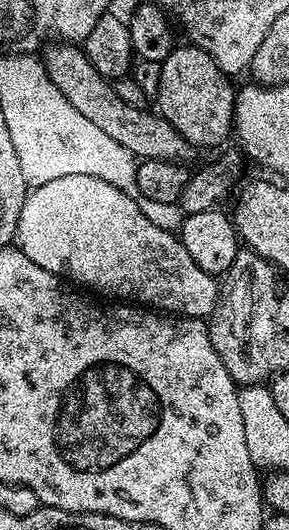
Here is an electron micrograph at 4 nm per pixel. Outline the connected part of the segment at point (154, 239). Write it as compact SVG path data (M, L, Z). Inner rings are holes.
M68 175L67 177L59 177L56 181L47 181L47 185L34 187L25 196L25 204L19 213L16 246L20 247L23 253L27 253L27 257L31 257L31 261L35 261L35 265L41 265L43 269L47 269L52 275L68 276L67 274L69 274L75 282L82 283L85 287L94 287L95 290L102 291L105 295L114 295L117 298L114 300L128 301L130 304L140 305L146 309L160 309L162 312L172 313L174 316L187 319L204 320L212 315L219 298L218 280L214 276L203 273L197 267L191 266L189 254L187 249L182 247L180 238L169 233L162 233L157 230L155 225L144 221L125 223L125 203L127 203L125 194L119 189L115 189L115 185L107 185L107 181L99 181L99 177Z

